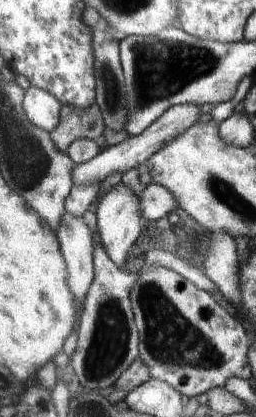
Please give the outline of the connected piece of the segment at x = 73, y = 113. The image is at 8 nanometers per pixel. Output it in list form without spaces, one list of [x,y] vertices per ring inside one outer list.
[[[93,102],[87,109],[63,104],[58,125],[50,132],[50,136],[55,146],[66,153],[74,140],[99,140],[104,133],[103,116],[96,102]]]

